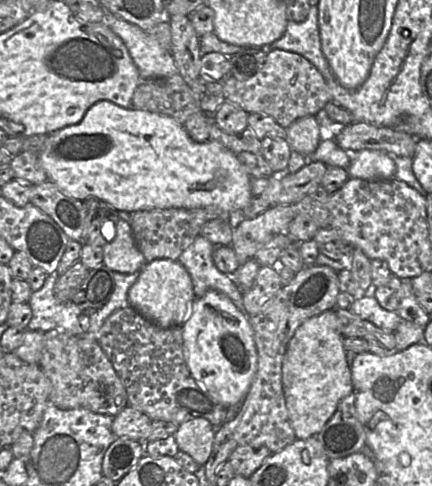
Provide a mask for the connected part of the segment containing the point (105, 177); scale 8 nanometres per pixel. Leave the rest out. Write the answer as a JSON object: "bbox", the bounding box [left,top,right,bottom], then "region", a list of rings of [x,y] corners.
{"bbox":[38,100,252,214],"region":[[[107,100],[91,106],[79,123],[50,133],[38,156],[48,180],[66,195],[81,201],[95,197],[119,212],[218,207],[230,214],[242,214],[252,197],[251,176],[237,156],[220,142],[197,143],[170,116],[125,109]]]}

